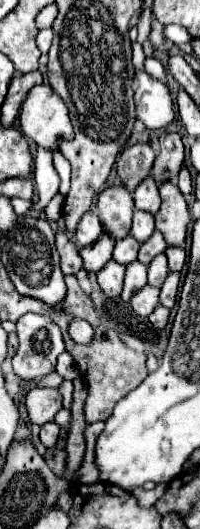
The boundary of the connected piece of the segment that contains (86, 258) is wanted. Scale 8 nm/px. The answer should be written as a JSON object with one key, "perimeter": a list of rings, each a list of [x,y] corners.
{"perimeter":[[[102,233],[94,245],[80,249],[84,271],[94,271],[94,273],[100,271],[112,259],[112,249],[114,249],[114,239],[108,237],[106,233]]]}

